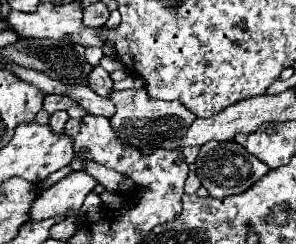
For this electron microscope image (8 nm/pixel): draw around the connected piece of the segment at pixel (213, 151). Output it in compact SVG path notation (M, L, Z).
M223 141L223 143L207 143L201 147L197 161L195 161L195 173L201 179L201 185L209 191L211 197L227 197L227 195L237 195L247 191L253 183L257 183L267 171L269 167L265 163L261 163L259 159L255 159L251 153L247 153L239 143L235 141Z

